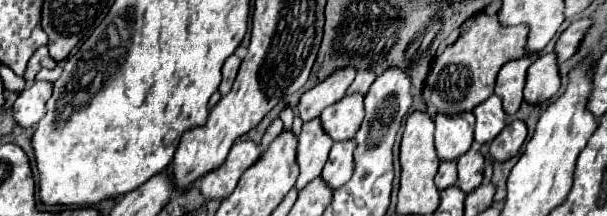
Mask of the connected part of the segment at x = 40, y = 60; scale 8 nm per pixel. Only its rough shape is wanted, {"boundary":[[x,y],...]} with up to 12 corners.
{"boundary":[[39,47],[29,61],[25,81],[41,69],[55,69],[47,47]]}

